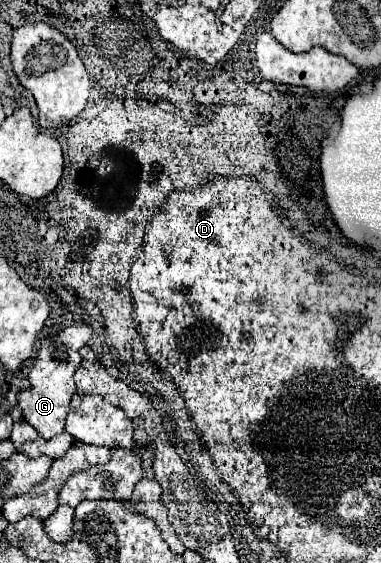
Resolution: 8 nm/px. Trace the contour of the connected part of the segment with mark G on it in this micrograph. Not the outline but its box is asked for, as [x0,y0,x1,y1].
[17,322,93,440]

